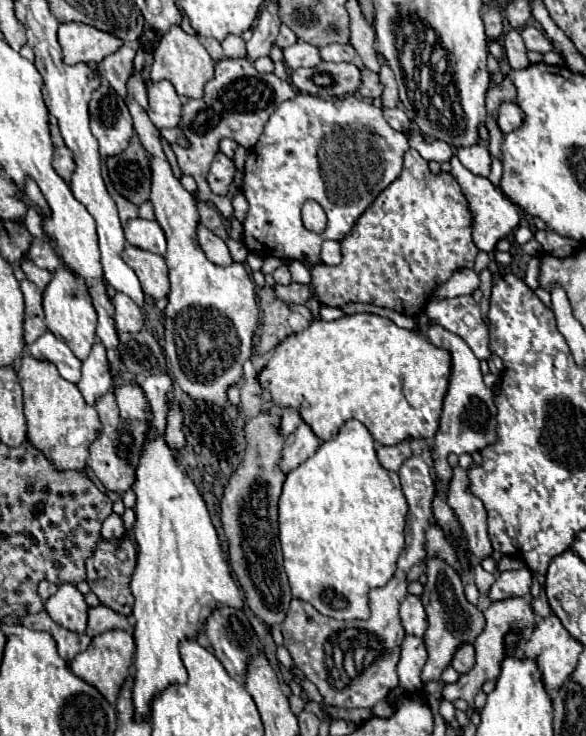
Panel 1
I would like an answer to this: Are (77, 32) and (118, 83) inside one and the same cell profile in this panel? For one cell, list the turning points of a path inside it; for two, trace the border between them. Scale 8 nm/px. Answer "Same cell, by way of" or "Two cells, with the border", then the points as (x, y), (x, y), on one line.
Two cells, with the border (95, 67), (100, 65), (100, 62), (106, 56), (117, 52), (123, 46), (123, 43)

